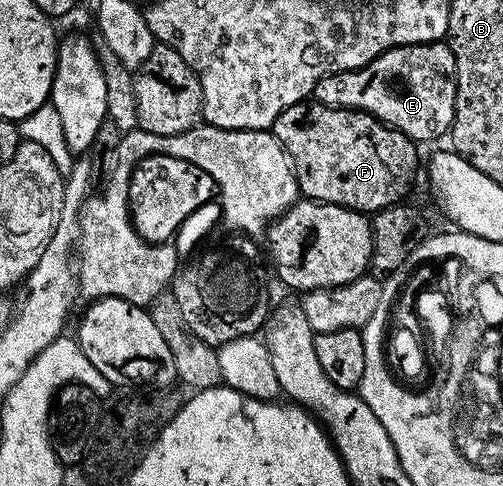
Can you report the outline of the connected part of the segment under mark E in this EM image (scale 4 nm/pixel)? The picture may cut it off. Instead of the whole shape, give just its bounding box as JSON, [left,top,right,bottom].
[315,42,456,141]

